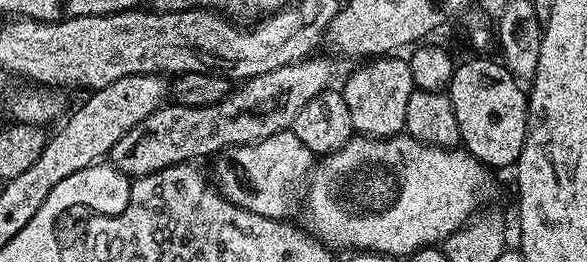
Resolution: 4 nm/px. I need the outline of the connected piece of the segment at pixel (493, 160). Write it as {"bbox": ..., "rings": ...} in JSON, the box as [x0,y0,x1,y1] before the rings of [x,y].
{"bbox":[448,60,528,170],"rings":[[[466,60],[463,64],[461,61],[454,69],[448,89],[460,126],[461,147],[491,170],[517,165],[526,141],[528,103],[527,89],[519,84],[505,64],[494,60]]]}

